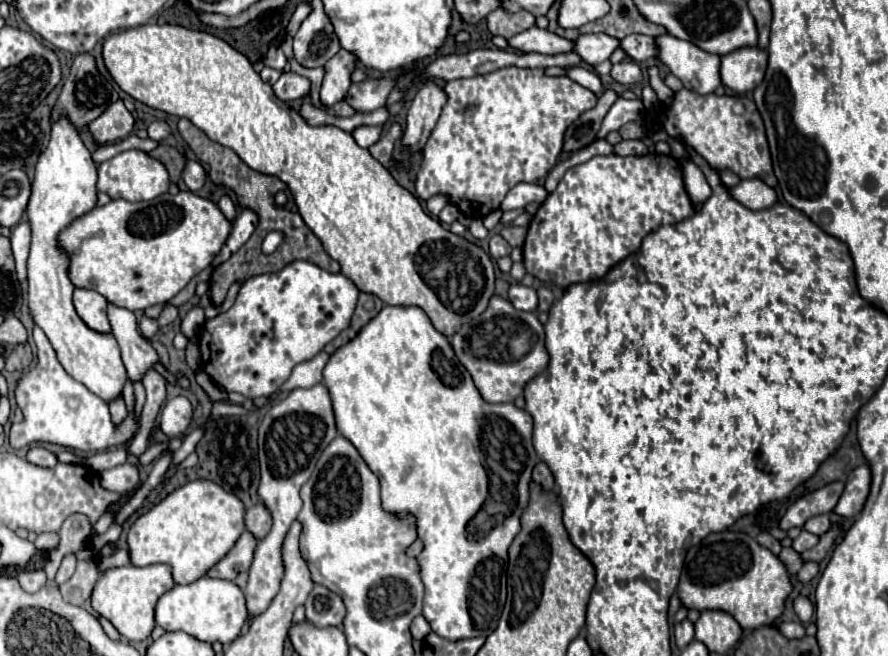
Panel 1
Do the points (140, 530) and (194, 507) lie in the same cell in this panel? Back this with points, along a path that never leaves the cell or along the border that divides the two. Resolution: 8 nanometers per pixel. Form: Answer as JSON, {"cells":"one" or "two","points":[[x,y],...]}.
{"cells":"one","points":[[165,530]]}

